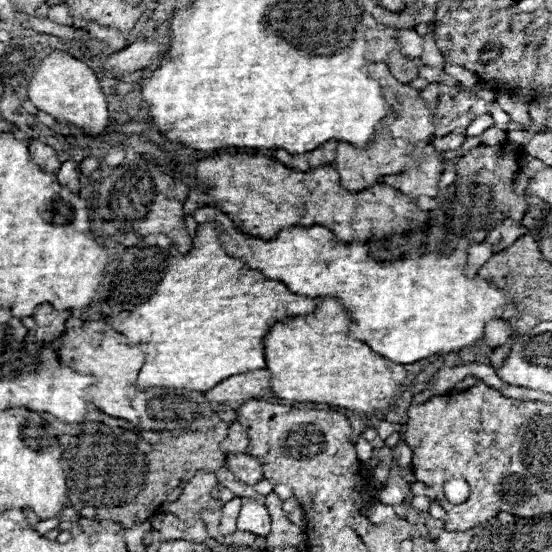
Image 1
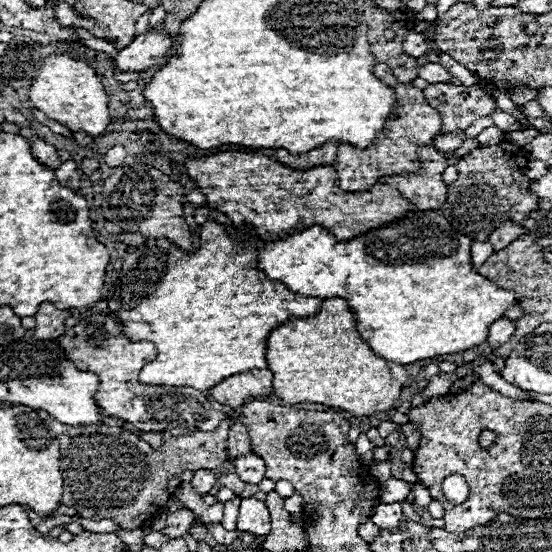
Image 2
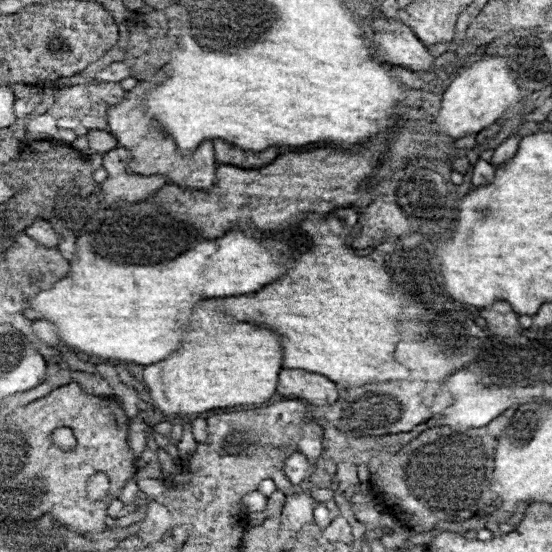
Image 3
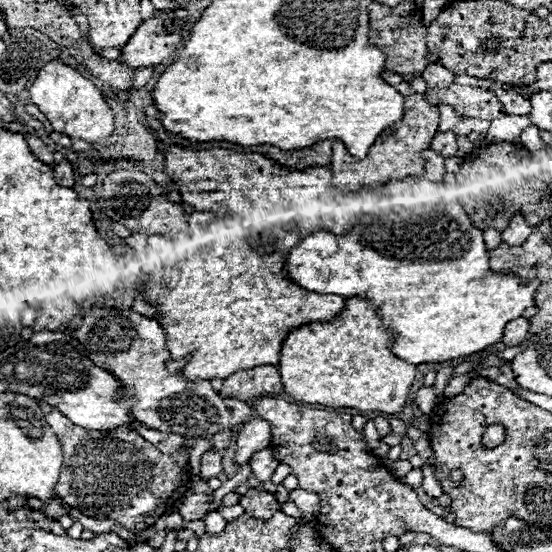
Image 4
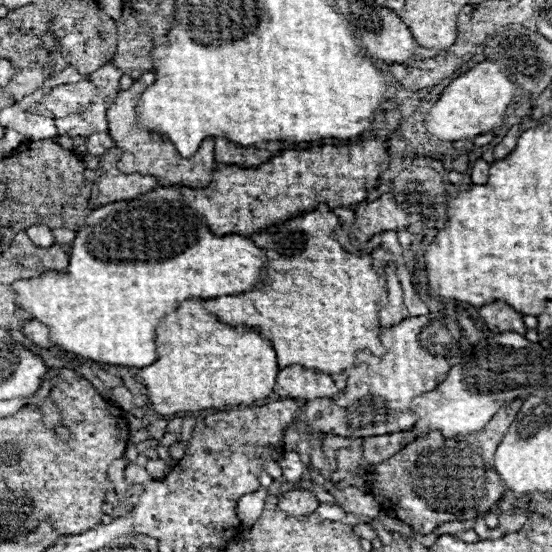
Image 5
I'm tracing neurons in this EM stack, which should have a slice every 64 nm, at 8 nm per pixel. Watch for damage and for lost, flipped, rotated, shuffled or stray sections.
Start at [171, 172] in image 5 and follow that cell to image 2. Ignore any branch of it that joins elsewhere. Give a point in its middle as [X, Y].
[416, 124]

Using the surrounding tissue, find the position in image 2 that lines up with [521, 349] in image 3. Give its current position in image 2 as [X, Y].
[30, 349]

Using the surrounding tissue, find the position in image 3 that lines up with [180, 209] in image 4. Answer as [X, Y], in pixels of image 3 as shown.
[365, 207]

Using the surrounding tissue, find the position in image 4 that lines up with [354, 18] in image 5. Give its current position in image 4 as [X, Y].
[191, 20]

